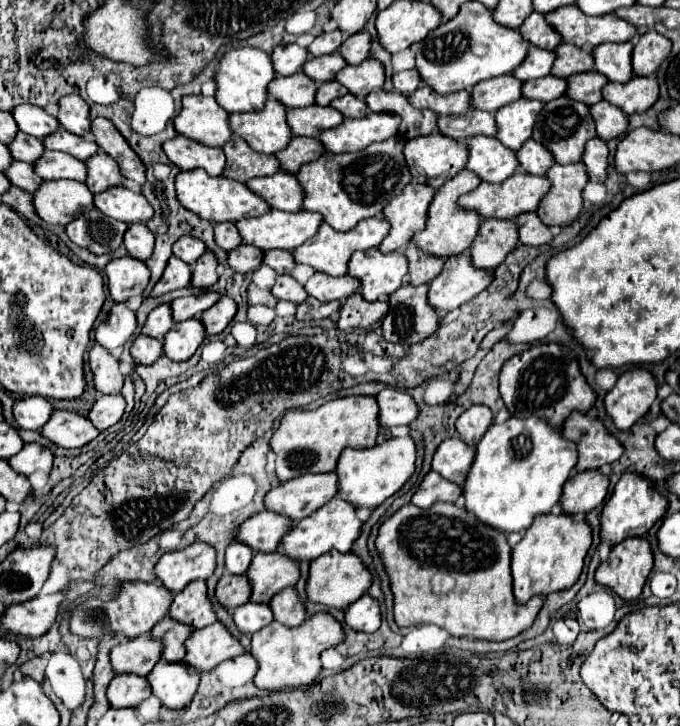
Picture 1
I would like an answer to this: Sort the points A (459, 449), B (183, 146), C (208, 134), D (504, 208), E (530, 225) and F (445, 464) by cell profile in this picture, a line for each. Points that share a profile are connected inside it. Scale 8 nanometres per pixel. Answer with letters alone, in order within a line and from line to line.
A F
B
C
D
E

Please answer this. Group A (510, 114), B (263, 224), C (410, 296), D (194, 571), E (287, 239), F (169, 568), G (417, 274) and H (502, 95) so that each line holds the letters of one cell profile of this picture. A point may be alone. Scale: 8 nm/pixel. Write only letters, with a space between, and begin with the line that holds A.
A
B E
C
D F
G
H

